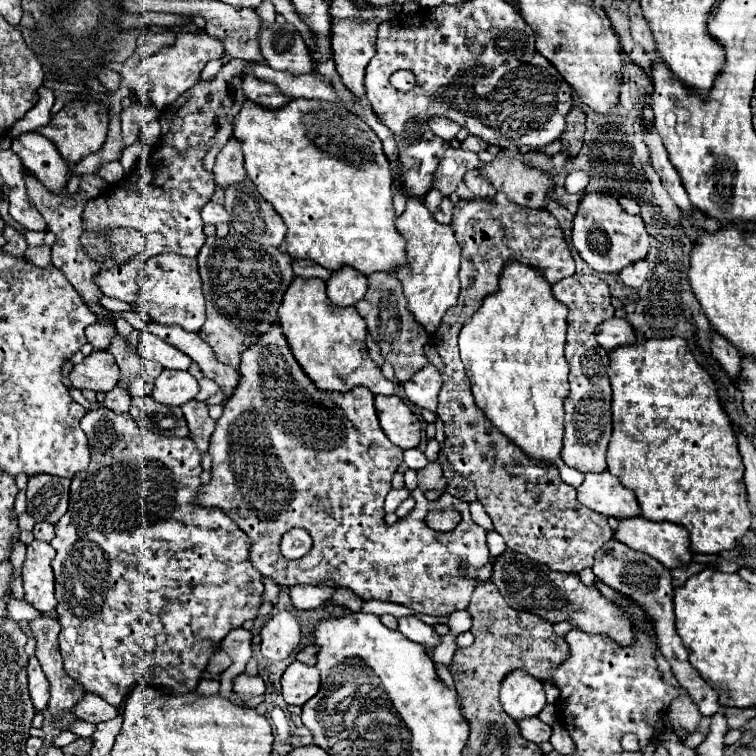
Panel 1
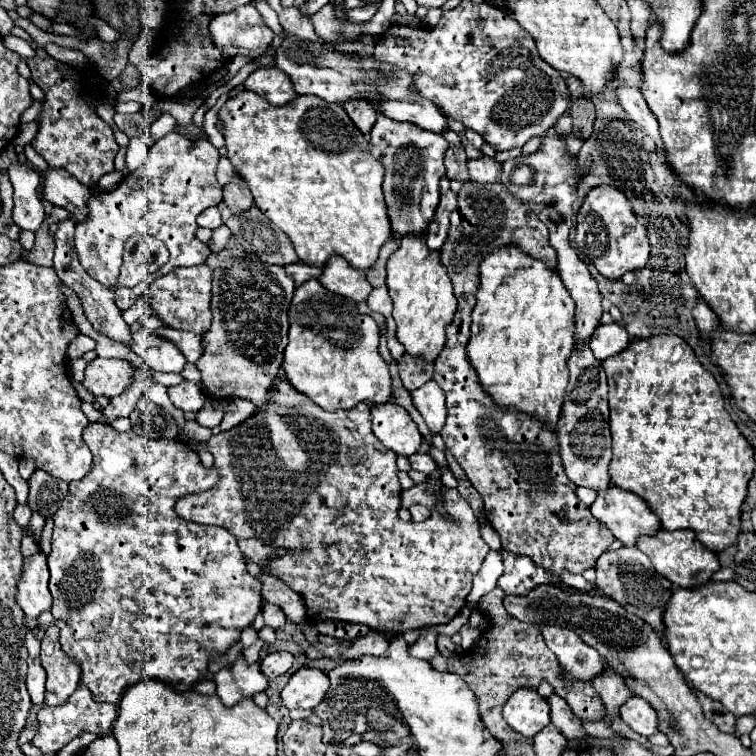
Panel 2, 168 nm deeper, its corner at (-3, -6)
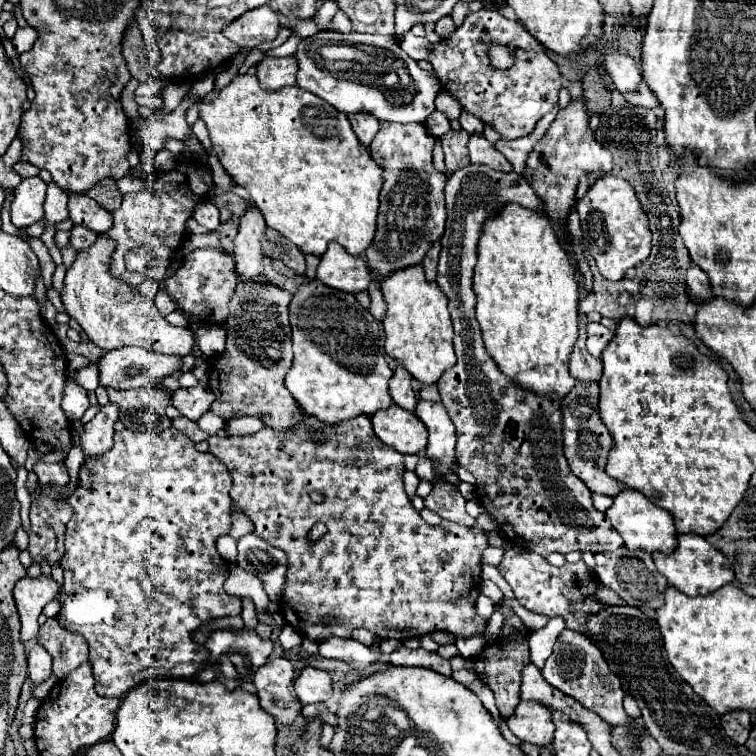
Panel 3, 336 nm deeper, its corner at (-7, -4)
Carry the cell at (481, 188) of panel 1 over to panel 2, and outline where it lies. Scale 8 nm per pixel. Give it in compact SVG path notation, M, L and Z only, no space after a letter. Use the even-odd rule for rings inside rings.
M487 156L469 160L467 168L469 168L469 178L479 184L493 184L501 176L501 164L495 158L487 158Z

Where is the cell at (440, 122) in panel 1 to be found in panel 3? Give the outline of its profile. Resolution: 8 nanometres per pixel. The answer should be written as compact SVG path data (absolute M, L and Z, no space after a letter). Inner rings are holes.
M335 30L317 32L299 42L297 86L329 102L339 112L365 112L387 122L425 122L435 112L435 96L441 84L433 72L425 72L397 44L395 36L341 34ZM329 42L329 44L327 44ZM327 46L333 46L329 52ZM343 52L343 54L339 54Z

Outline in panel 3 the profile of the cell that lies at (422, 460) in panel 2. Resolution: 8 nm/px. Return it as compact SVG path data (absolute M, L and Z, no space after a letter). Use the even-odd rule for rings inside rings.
M421 458L419 460L419 464L417 464L417 468L415 468L415 474L417 474L417 478L419 480L433 480L435 478L435 472L433 472L433 468L431 468L431 462L427 460L427 458Z

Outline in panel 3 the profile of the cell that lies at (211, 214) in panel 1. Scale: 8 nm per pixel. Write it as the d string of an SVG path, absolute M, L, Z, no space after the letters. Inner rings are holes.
M203 200L203 202L199 202L199 206L195 206L193 218L195 218L201 226L205 226L205 228L209 228L209 230L215 230L215 228L219 226L219 210L217 210L217 206L211 204L209 200Z

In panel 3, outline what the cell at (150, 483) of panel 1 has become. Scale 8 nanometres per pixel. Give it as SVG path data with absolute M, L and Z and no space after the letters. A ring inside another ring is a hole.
M167 428L161 432L135 432L135 430L123 430L115 432L115 444L109 452L95 460L85 460L79 472L79 488L69 498L69 504L73 506L73 516L67 524L65 532L65 556L61 560L65 582L63 582L63 594L59 596L61 612L59 622L85 636L89 644L89 662L93 664L93 678L95 678L95 690L99 696L125 696L131 688L157 678L191 678L197 672L205 668L207 662L207 650L193 642L191 632L197 630L201 624L219 618L219 616L235 616L241 614L241 598L231 596L223 590L223 584L229 576L229 562L223 560L215 548L215 542L219 536L227 534L231 528L231 476L223 462L209 454L209 452L197 452L195 444L189 436L175 428Z

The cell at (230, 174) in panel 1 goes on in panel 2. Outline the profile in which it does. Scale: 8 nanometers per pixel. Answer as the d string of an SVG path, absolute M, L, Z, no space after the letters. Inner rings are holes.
M235 174L233 180L223 186L223 202L229 206L231 214L239 214L253 204L251 190L239 174Z

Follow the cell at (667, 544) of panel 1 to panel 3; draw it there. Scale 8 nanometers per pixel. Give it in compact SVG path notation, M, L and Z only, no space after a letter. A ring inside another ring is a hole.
M679 534L677 552L671 556L663 556L661 552L655 552L653 560L655 560L657 570L669 582L669 586L677 588L679 592L683 592L687 596L709 594L709 592L715 592L717 588L725 586L725 584L735 582L731 562L715 546L711 546L703 536L697 536L697 534Z

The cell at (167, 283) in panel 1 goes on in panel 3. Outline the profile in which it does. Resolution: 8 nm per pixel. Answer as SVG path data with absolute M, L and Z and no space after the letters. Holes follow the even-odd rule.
M197 248L185 260L181 266L175 270L171 278L163 282L165 290L169 296L175 300L177 308L183 310L185 314L199 316L205 322L225 322L229 300L235 294L235 262L233 258L221 248Z

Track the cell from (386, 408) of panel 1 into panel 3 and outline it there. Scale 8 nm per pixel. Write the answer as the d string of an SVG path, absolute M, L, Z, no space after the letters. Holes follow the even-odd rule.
M391 404L371 416L377 438L401 454L417 454L427 444L427 428L409 410Z

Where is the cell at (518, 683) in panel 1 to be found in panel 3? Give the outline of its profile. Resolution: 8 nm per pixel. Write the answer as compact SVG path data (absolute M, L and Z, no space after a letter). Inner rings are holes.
M519 702L515 714L507 718L507 726L521 742L535 746L551 744L555 732L551 712L539 702Z

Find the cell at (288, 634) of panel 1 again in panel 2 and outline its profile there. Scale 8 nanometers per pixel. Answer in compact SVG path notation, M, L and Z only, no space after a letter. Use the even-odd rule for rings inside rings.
M277 650L277 652L271 652L267 654L263 660L261 660L261 672L267 676L267 678L277 678L279 674L285 674L291 664L293 664L295 656L287 650Z

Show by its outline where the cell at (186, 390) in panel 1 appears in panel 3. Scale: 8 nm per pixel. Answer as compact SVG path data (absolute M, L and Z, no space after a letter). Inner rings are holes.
M203 384L195 388L181 388L171 396L171 404L179 410L179 414L193 422L197 422L211 408L213 400L213 392Z

